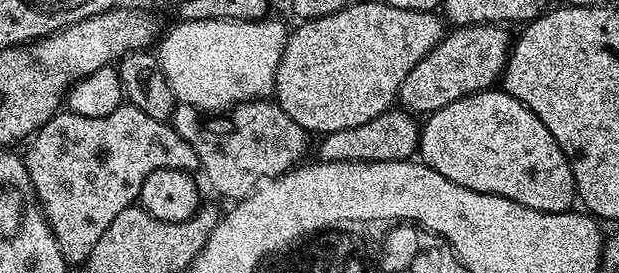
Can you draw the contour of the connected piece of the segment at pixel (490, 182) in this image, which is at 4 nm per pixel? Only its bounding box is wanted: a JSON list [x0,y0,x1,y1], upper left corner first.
[418,88,576,214]

